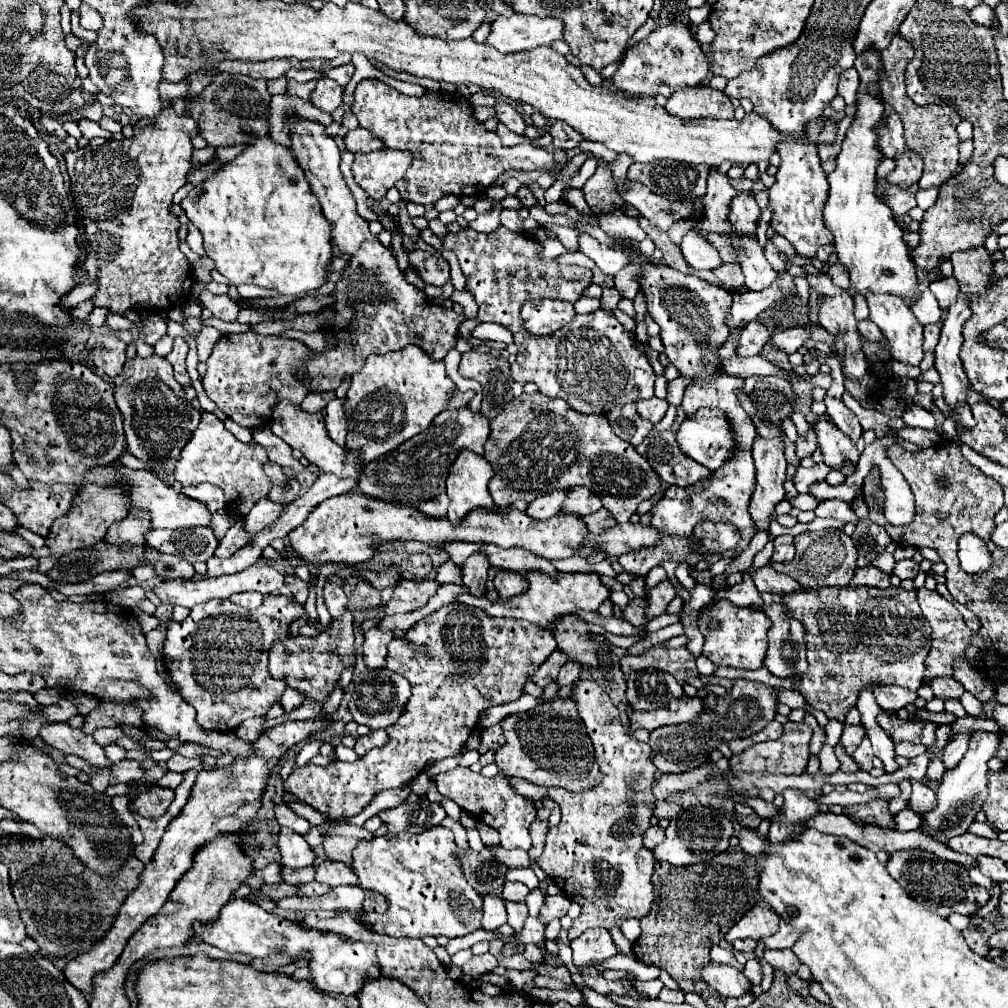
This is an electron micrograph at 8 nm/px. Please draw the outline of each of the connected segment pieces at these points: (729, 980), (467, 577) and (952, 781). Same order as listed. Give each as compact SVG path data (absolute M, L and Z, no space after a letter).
M714 964L702 968L702 978L724 998L740 998L752 990L752 982L736 968L728 964Z
M480 550L478 554L472 554L462 564L462 582L470 590L472 596L482 596L486 592L488 568L490 568L490 562L488 562L484 550Z
M976 732L972 736L970 748L964 754L964 758L958 762L958 766L954 770L948 770L942 778L940 788L936 790L938 794L938 806L930 812L924 814L926 822L922 826L922 830L934 834L940 842L948 842L950 836L958 836L964 834L966 828L972 824L974 816L980 812L982 800L986 800L986 772L988 772L988 760L996 754L996 746L998 746L998 736L990 734L990 732Z

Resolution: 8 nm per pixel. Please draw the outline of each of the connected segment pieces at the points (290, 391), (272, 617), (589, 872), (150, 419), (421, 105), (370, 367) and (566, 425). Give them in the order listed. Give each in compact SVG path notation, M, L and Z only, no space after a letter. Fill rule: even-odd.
M258 332L246 334L226 334L222 336L210 358L206 360L206 374L202 386L212 402L236 424L244 428L264 428L272 420L272 410L278 402L288 400L300 406L304 396L310 392L304 378L298 372L304 370L306 358L312 350L294 338L286 336L262 336Z
M268 594L260 608L246 618L230 600L210 600L190 610L182 622L168 622L164 644L164 664L172 680L180 686L182 698L198 712L198 722L206 730L228 732L246 718L264 716L280 700L286 684L270 678L268 652L276 642L290 636L292 622L304 618L304 606L284 596ZM184 634L190 634L184 638Z
M590 680L584 686L578 686L572 692L576 700L578 714L586 726L586 732L596 748L596 760L604 774L602 784L592 788L590 794L574 794L566 788L550 788L548 796L560 806L562 820L558 826L548 828L546 844L542 856L536 860L542 870L560 886L560 890L568 892L572 902L578 902L582 912L578 920L574 920L572 928L568 930L568 938L574 940L590 926L604 926L610 928L614 922L620 926L626 918L642 918L650 912L654 890L652 890L652 874L654 874L654 858L648 848L642 844L642 832L650 826L650 816L654 808L654 794L652 782L656 766L650 760L650 746L634 740L628 736L628 718L626 718L626 686L608 686L606 680Z
M152 354L148 358L140 358L136 356L134 360L130 360L128 364L130 368L122 368L120 376L114 376L114 398L116 404L122 412L124 418L124 432L126 432L126 446L128 452L134 454L136 458L140 458L142 462L148 464L148 468L152 472L156 472L164 482L174 482L172 474L170 474L170 466L178 460L178 450L182 450L182 446L190 440L192 430L198 426L200 422L200 412L194 410L188 402L186 402L186 394L184 388L174 380L174 370L172 364L158 354Z
M370 78L362 80L354 90L354 104L352 114L358 118L360 126L372 132L376 138L384 140L388 148L396 150L410 150L414 160L410 170L406 172L406 178L402 178L396 188L402 194L404 200L420 202L420 204L434 204L444 194L456 194L456 196L476 196L482 194L496 178L506 170L526 170L526 172L548 172L554 180L558 180L564 166L558 166L554 156L542 148L532 148L528 142L522 142L518 146L506 148L500 144L500 138L496 132L484 130L484 124L476 122L472 116L472 104L468 98L460 96L458 92L450 94L444 90L438 92L426 92L424 96L406 96L398 92L396 88L384 84L382 80Z
M406 346L384 356L370 354L364 368L352 376L352 386L346 394L350 426L346 444L348 448L360 450L362 460L370 462L426 430L442 410L466 406L472 400L466 396L446 374L444 362L432 360L420 346Z
M542 392L514 398L492 420L492 432L484 446L484 458L494 468L490 494L496 506L516 500L532 502L540 492L566 486L588 486L600 498L616 522L628 522L642 500L660 490L660 476L630 442L620 440L606 416L580 414L566 400L546 398Z

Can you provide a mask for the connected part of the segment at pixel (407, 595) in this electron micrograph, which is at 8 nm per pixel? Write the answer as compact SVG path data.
M402 580L388 602L378 604L374 608L362 608L360 612L364 620L386 618L394 614L408 614L426 606L438 588L440 584L436 580Z

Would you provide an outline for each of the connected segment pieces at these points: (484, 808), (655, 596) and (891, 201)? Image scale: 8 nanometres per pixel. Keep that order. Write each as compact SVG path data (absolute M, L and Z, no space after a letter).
M454 768L448 772L438 774L436 778L436 786L438 792L450 800L454 800L462 810L466 810L468 814L476 816L480 822L488 824L490 828L496 828L500 834L500 844L504 848L530 848L530 824L536 818L536 808L534 802L516 794L508 780L498 774L494 778L484 778L478 772L472 772L470 768Z
M662 580L658 582L654 588L648 590L648 608L646 608L646 616L648 618L656 618L660 614L666 612L666 606L676 598L676 590L670 584L670 580Z
M916 184L908 190L900 190L898 186L888 186L882 200L892 208L894 216L898 216L898 214L904 214L904 212L908 212L910 208L916 206L916 200L914 200L916 192L918 192Z

